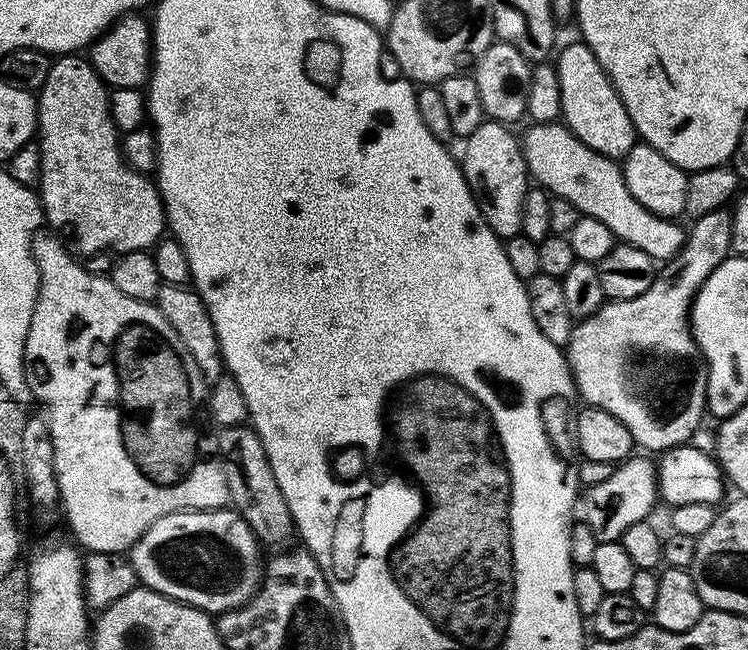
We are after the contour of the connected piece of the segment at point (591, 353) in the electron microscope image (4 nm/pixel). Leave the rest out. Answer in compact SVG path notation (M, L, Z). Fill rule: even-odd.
M731 211L702 214L702 218L691 221L690 227L678 254L663 265L646 294L638 294L638 298L629 300L608 300L594 315L587 316L573 327L566 345L568 368L572 371L579 399L585 405L614 414L614 418L618 418L618 422L630 430L633 445L640 447L641 444L655 454L687 445L701 427L700 419L706 416L708 369L692 337L690 309L696 291L723 260L729 259L732 252Z

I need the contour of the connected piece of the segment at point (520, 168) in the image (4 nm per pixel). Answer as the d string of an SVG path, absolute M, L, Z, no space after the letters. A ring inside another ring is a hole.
M485 119L484 123L474 130L463 141L464 160L462 156L462 167L464 177L472 191L472 197L476 199L476 205L480 207L480 213L486 218L490 230L501 238L521 235L522 226L522 202L526 198L530 187L528 167L524 161L524 149L518 136L512 133L513 129L506 124L499 124L496 120Z

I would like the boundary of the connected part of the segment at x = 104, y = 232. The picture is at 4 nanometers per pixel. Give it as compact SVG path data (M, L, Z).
M64 54L52 60L52 68L44 77L37 97L36 143L42 154L38 195L45 221L55 231L66 232L75 246L75 253L85 259L85 268L99 273L108 266L108 258L102 254L117 256L147 251L159 243L166 230L159 187L147 175L134 171L124 161L119 146L120 136L110 118L108 93L107 85L83 55Z

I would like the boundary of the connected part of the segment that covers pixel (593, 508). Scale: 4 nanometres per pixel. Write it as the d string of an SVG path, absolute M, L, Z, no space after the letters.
M639 454L615 465L606 478L606 482L598 482L598 486L587 489L582 496L582 508L584 504L583 523L594 530L597 541L619 541L620 535L634 522L642 522L651 517L652 507L658 504L658 485L656 482L657 465L648 460L643 460Z

